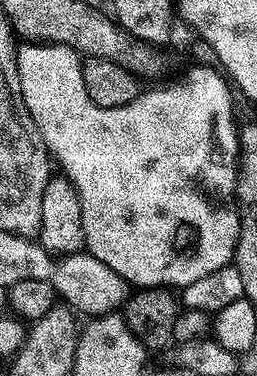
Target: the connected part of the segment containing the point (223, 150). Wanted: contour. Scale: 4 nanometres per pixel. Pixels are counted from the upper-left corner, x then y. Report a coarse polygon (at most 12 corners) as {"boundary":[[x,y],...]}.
{"boundary":[[73,53],[21,95],[128,282],[213,275],[239,242],[239,129],[208,71],[121,107]]}

